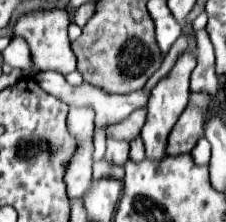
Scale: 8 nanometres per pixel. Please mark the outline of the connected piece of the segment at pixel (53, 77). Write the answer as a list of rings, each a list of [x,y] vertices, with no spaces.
[[[53,71],[39,73],[35,79],[49,95],[57,97],[59,101],[65,101],[65,103],[75,105],[75,107],[91,107],[95,111],[95,153],[93,153],[95,159],[103,159],[103,155],[105,155],[105,129],[109,125],[121,123],[135,109],[145,107],[145,95],[147,93],[143,93],[143,91],[135,91],[135,93],[129,93],[129,95],[113,95],[113,93],[107,93],[101,87],[95,87],[91,83],[85,83],[85,81],[81,85],[69,85],[61,73],[53,73]]]

